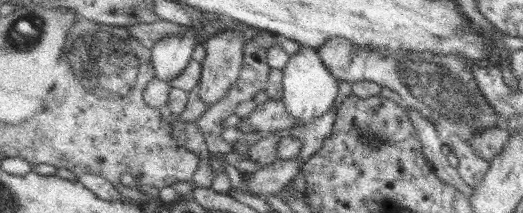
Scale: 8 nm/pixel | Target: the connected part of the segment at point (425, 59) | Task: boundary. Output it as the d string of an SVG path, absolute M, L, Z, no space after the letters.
M335 36L327 40L322 48L317 48L323 66L331 71L331 76L338 81L351 84L370 81L381 87L394 90L403 102L403 107L417 110L427 122L433 124L435 132L443 145L453 146L453 153L459 159L456 168L460 177L471 188L477 186L488 171L490 163L475 155L470 140L475 134L489 128L501 126L501 117L487 103L475 83L474 66L458 54L433 54L425 52L408 52L408 54L390 54L376 48L359 48L350 40Z

